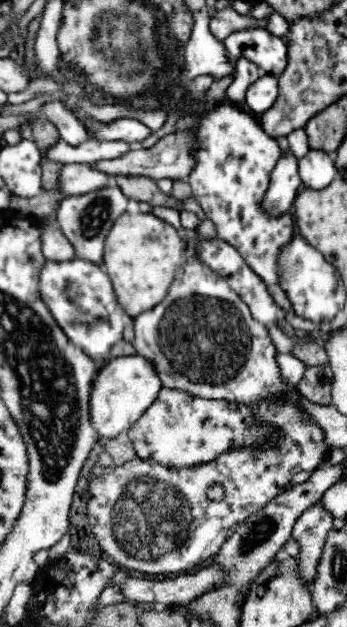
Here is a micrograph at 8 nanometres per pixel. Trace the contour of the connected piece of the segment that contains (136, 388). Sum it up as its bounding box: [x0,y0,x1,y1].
[91,353,162,440]

